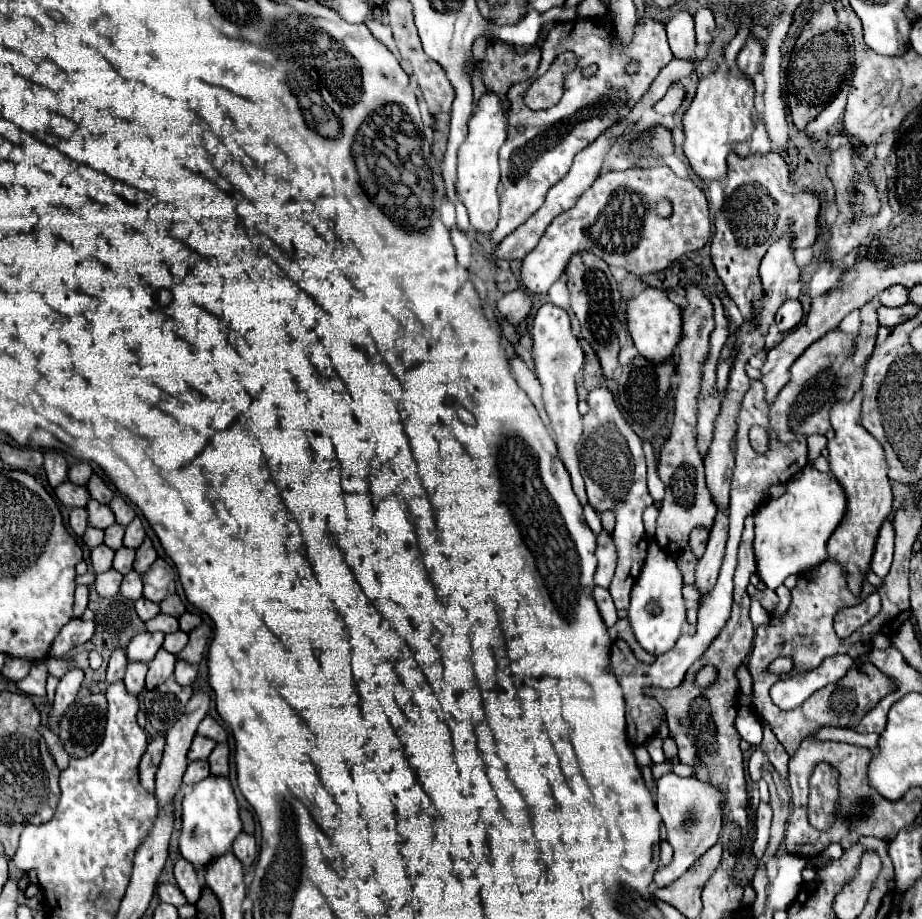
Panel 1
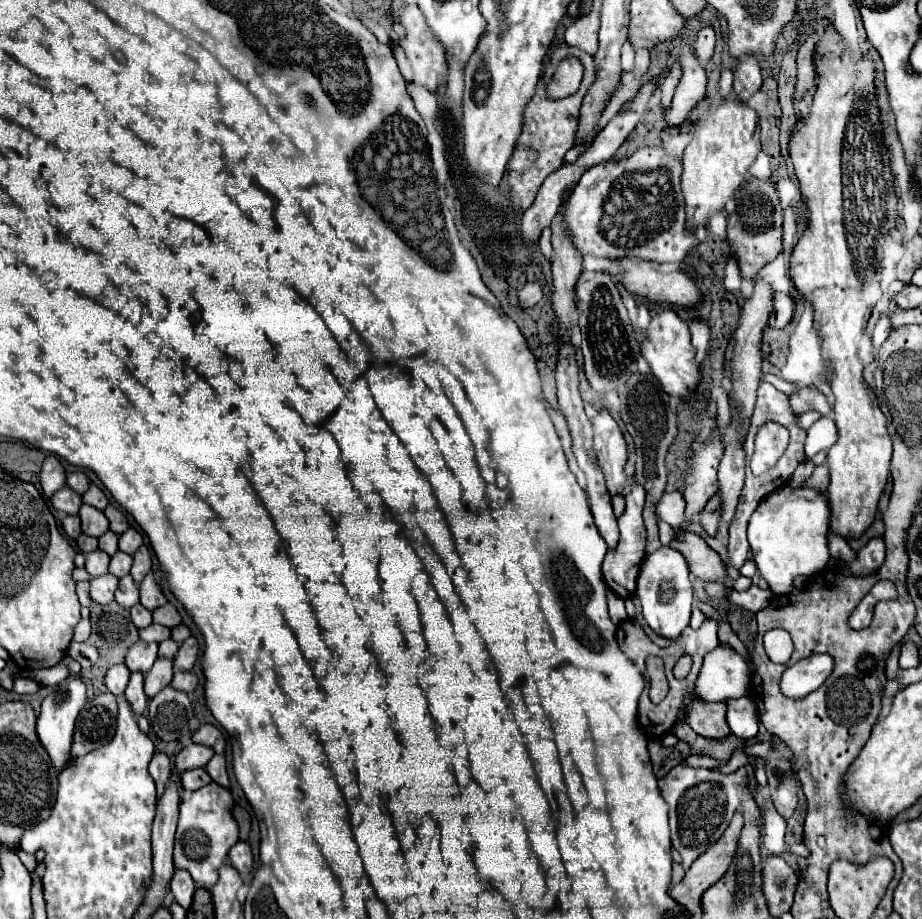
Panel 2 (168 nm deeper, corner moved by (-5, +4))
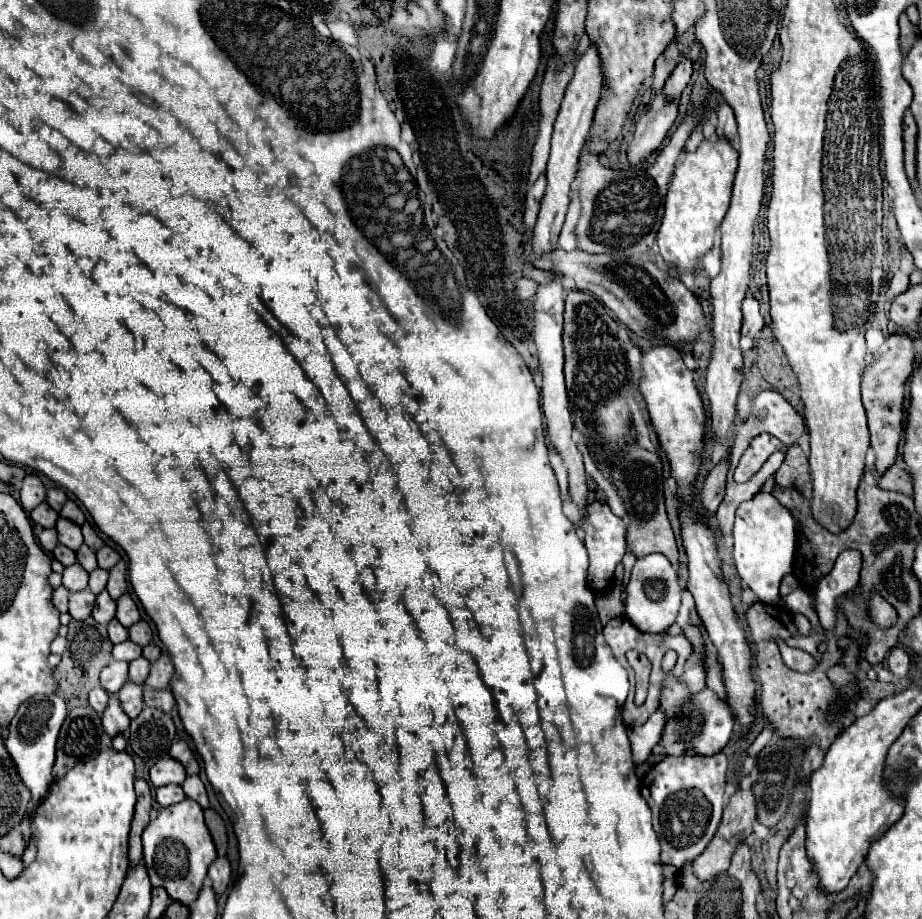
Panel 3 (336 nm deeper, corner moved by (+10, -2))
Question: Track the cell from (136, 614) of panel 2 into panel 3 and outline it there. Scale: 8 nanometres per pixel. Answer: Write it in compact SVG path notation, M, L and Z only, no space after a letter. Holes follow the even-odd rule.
M112 619L108 623L108 637L110 637L112 643L122 643L122 641L128 639L128 629L124 625L120 625L120 621Z

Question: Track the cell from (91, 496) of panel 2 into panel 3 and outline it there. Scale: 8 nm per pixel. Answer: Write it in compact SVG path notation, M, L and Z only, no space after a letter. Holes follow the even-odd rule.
M70 499L64 503L64 507L62 507L62 511L60 511L60 517L66 517L66 519L78 523L78 525L82 525L82 523L86 521L84 511L78 507L76 501L70 501Z

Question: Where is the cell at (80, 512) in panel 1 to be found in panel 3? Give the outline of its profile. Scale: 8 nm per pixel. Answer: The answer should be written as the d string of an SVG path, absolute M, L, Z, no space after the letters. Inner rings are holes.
M44 529L42 533L40 533L40 545L42 545L42 549L44 551L52 551L56 545L58 545L58 537L56 537L56 529Z

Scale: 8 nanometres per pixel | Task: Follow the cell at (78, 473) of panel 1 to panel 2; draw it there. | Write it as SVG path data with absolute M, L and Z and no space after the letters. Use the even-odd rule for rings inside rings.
M81 471L69 473L69 475L67 475L67 487L71 487L73 491L77 491L79 495L83 495L83 493L87 491L87 487L89 487L89 479L87 479L87 475L81 473Z

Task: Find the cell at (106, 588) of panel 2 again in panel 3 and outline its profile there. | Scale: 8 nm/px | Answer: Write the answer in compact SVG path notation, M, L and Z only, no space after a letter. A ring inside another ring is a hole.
M90 589L70 593L70 611L68 613L70 613L72 619L82 621L92 613L94 603L96 603L96 595Z

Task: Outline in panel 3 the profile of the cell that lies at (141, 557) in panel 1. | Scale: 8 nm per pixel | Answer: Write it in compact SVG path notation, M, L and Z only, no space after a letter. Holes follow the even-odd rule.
M118 561L116 567L110 569L110 579L106 585L106 591L110 593L112 599L118 599L122 593L126 593L128 585L126 585L126 563Z

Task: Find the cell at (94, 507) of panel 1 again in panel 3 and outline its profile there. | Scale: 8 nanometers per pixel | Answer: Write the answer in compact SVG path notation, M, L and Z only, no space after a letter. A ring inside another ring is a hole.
M60 517L56 521L56 531L58 531L58 541L66 547L70 547L72 551L76 551L82 543L84 543L84 537L82 537L82 529L76 525L76 523L70 523L68 519Z

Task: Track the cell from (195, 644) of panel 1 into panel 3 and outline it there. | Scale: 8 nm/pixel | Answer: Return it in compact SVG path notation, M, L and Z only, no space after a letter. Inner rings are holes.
M162 653L162 657L158 661L152 663L152 671L148 675L148 679L144 681L144 685L156 687L156 689L168 689L170 687L170 679L172 679L172 659L168 653Z

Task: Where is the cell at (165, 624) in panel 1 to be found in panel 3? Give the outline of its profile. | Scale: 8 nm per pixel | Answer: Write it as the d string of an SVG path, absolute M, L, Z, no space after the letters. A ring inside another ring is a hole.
M128 639L128 641L120 643L120 645L114 645L112 655L114 655L114 659L118 659L118 661L134 661L134 659L138 659L138 657L142 655L142 647Z

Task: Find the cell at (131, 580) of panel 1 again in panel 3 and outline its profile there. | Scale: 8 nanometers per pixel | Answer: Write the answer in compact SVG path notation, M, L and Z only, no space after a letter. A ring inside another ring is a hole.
M102 591L96 599L96 607L92 611L92 617L98 621L98 623L108 623L114 619L114 613L116 613L116 601L112 601L108 597L108 591Z

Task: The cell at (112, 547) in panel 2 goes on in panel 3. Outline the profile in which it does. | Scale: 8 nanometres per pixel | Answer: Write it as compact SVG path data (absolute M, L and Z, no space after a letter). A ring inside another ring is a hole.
M82 545L82 547L76 551L76 557L78 557L78 561L82 563L82 567L84 567L88 573L98 567L98 563L96 563L96 551L94 551L94 549L88 549L88 545Z

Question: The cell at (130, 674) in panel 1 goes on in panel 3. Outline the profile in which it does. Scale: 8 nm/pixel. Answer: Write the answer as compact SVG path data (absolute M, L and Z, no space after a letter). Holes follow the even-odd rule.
M116 697L110 699L108 703L108 709L102 713L102 725L104 725L104 731L114 737L118 733L124 733L130 725L130 719L128 715L124 713L124 709L120 709L120 701Z

